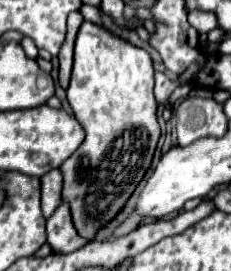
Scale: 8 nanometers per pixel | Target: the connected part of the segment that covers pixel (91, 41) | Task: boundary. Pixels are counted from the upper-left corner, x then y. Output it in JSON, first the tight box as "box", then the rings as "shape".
{"box":[60,22,160,242],"shape":[[[90,22],[80,26],[66,98],[76,120],[82,124],[86,138],[80,150],[60,166],[60,172],[62,202],[70,206],[76,232],[88,242],[94,240],[102,226],[116,218],[152,164],[160,138],[156,120],[158,106],[152,88],[154,68],[146,50],[136,48]]]}

